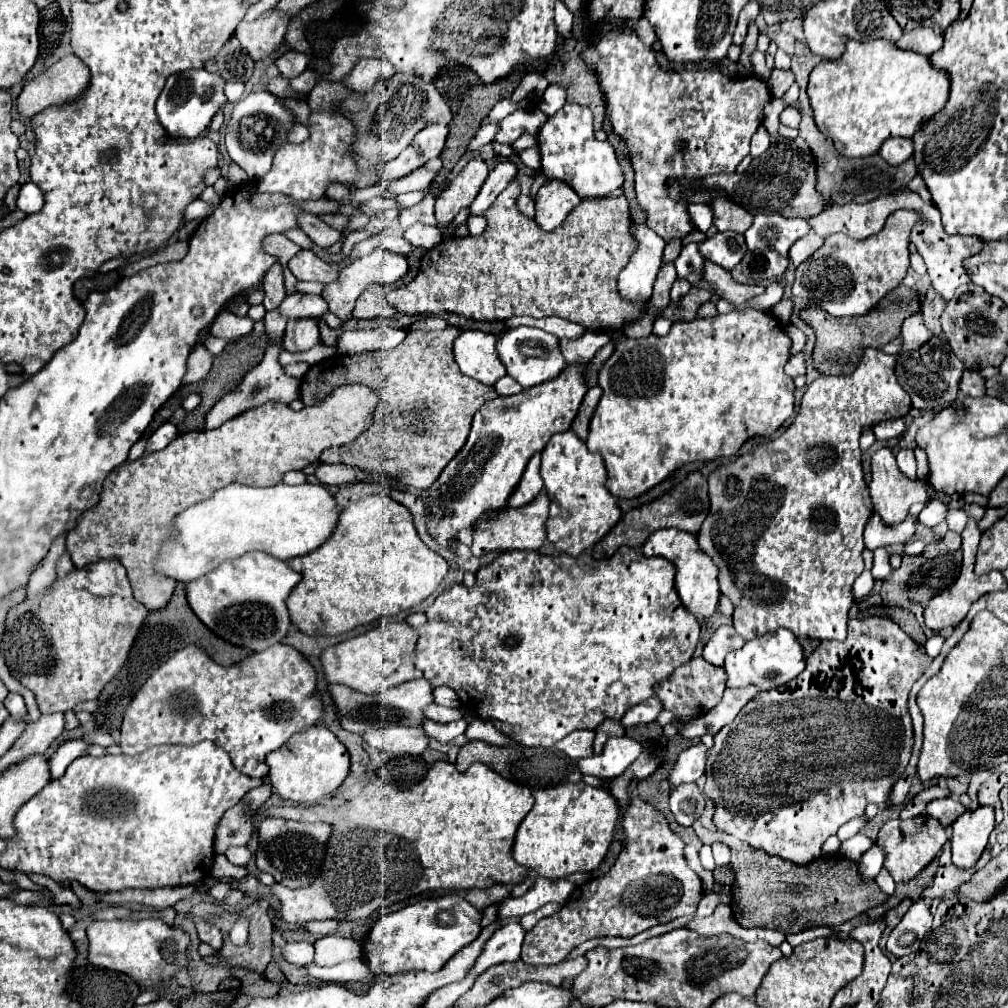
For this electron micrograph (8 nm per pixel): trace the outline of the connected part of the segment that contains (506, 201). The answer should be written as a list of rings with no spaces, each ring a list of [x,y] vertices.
[[[513,180],[497,200],[485,210],[487,228],[479,236],[463,238],[445,238],[435,248],[427,250],[417,276],[407,286],[391,290],[387,294],[389,304],[401,314],[417,312],[453,312],[469,320],[493,322],[509,320],[513,316],[559,316],[571,322],[577,322],[593,332],[619,332],[629,322],[641,320],[647,314],[647,302],[629,302],[619,296],[617,278],[619,272],[627,266],[631,254],[635,252],[637,240],[631,234],[631,212],[627,198],[607,196],[601,200],[581,200],[575,210],[563,220],[557,230],[545,232],[541,226],[519,212],[517,208],[519,182]]]

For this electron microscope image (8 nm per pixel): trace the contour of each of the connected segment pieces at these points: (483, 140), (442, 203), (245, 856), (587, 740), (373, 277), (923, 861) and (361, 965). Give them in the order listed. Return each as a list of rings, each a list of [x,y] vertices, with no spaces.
[[[493,122],[493,124],[487,124],[487,126],[483,126],[483,128],[479,130],[479,134],[477,134],[477,136],[471,140],[469,152],[477,150],[477,148],[481,148],[481,146],[485,146],[485,144],[489,144],[489,142],[493,140],[493,136],[497,134],[497,130],[499,130],[499,122]]]
[[[473,156],[467,166],[449,182],[435,202],[435,218],[441,226],[449,224],[463,208],[469,208],[489,174],[483,158]]]
[[[229,848],[227,852],[225,852],[225,856],[227,856],[227,860],[231,862],[231,864],[237,864],[237,866],[247,866],[249,864],[249,860],[253,858],[251,856],[251,852],[249,852],[249,848]]]
[[[579,730],[579,732],[571,732],[563,740],[559,740],[555,746],[557,750],[565,752],[569,758],[579,760],[579,758],[593,756],[593,738],[595,738],[593,730]]]
[[[379,246],[379,248],[375,248],[371,254],[367,254],[367,256],[359,258],[359,260],[351,262],[349,266],[345,266],[345,268],[341,270],[339,280],[327,284],[327,286],[323,288],[323,294],[321,294],[321,296],[323,296],[325,302],[329,304],[329,310],[331,310],[337,318],[341,318],[341,322],[347,322],[347,320],[351,318],[351,312],[353,312],[353,308],[355,308],[357,298],[359,298],[371,284],[393,284],[393,282],[397,282],[401,276],[405,276],[407,268],[409,268],[409,266],[407,266],[407,260],[405,260],[405,258],[401,258],[401,256],[397,256],[397,254],[391,254],[387,248]]]
[[[921,814],[917,818],[911,820],[889,820],[877,838],[879,848],[885,852],[885,862],[883,868],[889,870],[889,874],[893,876],[893,880],[899,882],[909,882],[913,880],[927,864],[931,864],[931,860],[937,856],[937,852],[949,842],[949,836],[945,832],[945,828],[931,816]]]
[[[357,958],[351,962],[343,962],[331,968],[321,968],[317,964],[309,964],[309,976],[325,980],[325,982],[363,982],[369,984],[373,982],[375,974],[371,974],[371,968],[367,966],[365,960]]]

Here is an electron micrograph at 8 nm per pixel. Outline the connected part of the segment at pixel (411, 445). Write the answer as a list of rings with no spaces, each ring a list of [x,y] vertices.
[[[449,326],[445,330],[409,330],[407,338],[391,350],[375,350],[353,356],[339,354],[311,366],[301,382],[301,400],[305,406],[313,404],[313,398],[325,398],[327,394],[331,394],[331,390],[343,384],[363,384],[375,390],[379,396],[371,426],[363,434],[359,434],[353,442],[325,450],[321,454],[321,462],[325,464],[341,462],[365,474],[381,474],[403,486],[427,490],[427,486],[431,486],[431,482],[435,482],[435,478],[439,476],[439,470],[443,470],[443,466],[447,466],[447,462],[455,458],[459,446],[465,444],[475,410],[479,410],[483,402],[493,400],[497,396],[493,386],[487,386],[465,376],[455,364],[453,342],[459,336],[459,332],[461,330],[455,326]]]

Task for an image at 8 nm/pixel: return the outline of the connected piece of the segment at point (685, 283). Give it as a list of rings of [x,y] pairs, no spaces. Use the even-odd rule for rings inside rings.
[[[677,278],[675,284],[673,284],[673,288],[671,288],[671,300],[673,300],[673,302],[679,302],[681,296],[685,296],[685,294],[689,292],[689,288],[691,288],[689,280],[685,280],[685,278]]]

